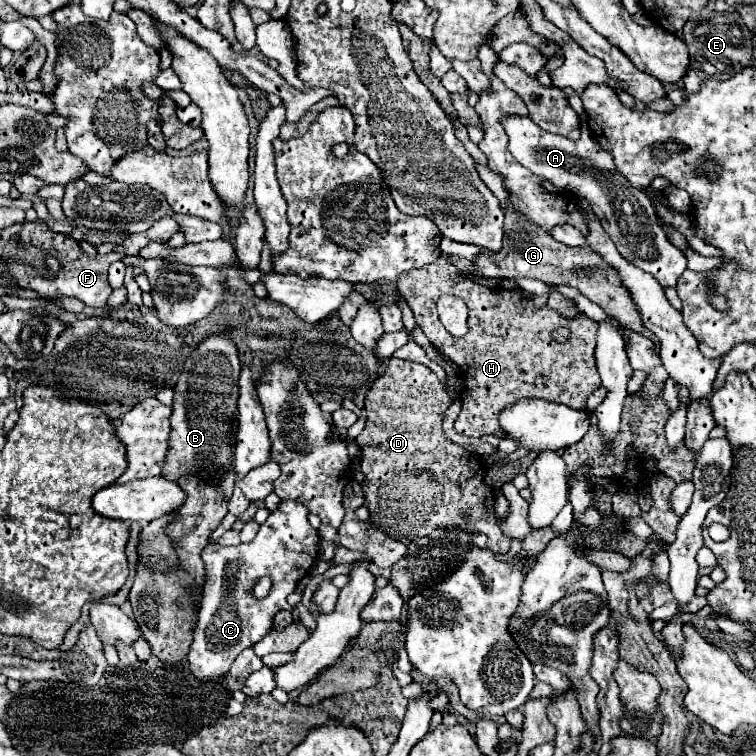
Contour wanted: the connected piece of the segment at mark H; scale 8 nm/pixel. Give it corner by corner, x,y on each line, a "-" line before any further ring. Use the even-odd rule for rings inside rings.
441,256
428,266
402,272
397,280
397,288
414,312
416,324
420,324
440,354
458,364
460,376
466,382
466,390
460,394
462,410
454,422
456,432
470,436
470,430
500,430
498,414
502,408
524,398
538,400
544,396
548,402
586,410
586,398
600,388
594,358
598,322
586,314
566,320
548,306
536,308
532,294
524,290
488,288
460,274
458,268
-
442,294
464,296
470,314
466,336
454,338
438,320
436,303
-
560,326
570,326
572,330
566,342
556,342
550,336

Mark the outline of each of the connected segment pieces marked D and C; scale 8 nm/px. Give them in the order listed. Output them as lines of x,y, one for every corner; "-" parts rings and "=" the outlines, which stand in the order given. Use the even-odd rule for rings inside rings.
390,358
388,368
382,376
372,384
364,408
366,408
366,426
356,438
360,446
360,470
364,474
362,490
366,496
366,508
370,512
370,524
380,528
386,536
410,544
416,538
430,536
434,530
462,528
466,532
482,532
490,538
490,548
494,552
508,552
510,540
500,532
496,524
494,510
494,490
484,482
486,464
476,452
468,452
466,448
450,442
442,432
442,418
446,408
454,400
448,396
446,388
440,384
438,376
426,368
424,364
-
466,510
470,522
460,518
460,512
=
280,500
278,508
260,526
256,538
248,544
220,546
208,542
202,550
206,566
206,584
198,624
194,630
194,642
188,652
190,670
200,678
216,678
228,672
232,660
248,646
262,640
272,620
280,610
292,612
288,596
296,590
298,582
310,574
318,558
320,534
308,522
308,510
296,500
-
262,576
272,578
270,594
262,600
254,598
252,590

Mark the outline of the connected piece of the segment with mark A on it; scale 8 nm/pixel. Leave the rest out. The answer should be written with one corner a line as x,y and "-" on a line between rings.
502,116
500,122
508,134
508,152
522,166
552,182
556,188
576,190
580,196
584,196
592,204
596,216
600,216
602,226
616,244
618,252
628,262
644,272
650,272
660,286
676,286
678,276
686,270
686,256
670,244
668,236
658,224
658,216
646,192
636,192
636,188
632,188
628,180
624,180
624,176
612,168
612,156
608,156
608,152
596,144
596,138
588,126
584,126
582,138
572,142
570,138
544,132
526,116

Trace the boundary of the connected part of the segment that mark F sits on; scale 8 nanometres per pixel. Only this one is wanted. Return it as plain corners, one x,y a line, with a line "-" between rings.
162,218
158,220
150,230
142,232
142,234
132,234
130,238
126,238
126,242
117,245
116,249
112,251
112,254
96,255
96,258
90,258
86,256
78,242
66,234
56,234
56,232
50,232
48,226
42,222
42,220
36,220
36,222
24,222
24,228
20,232
20,238
22,242
28,242
28,244
36,244
38,242
44,242
42,248
46,252
52,252
52,256
56,256
60,262
64,262
64,270
58,274
58,276
46,276
46,274
38,274
32,266
24,266
20,262
14,262
10,260
10,276
14,278
14,282
22,288
30,288
38,294
38,288
42,292
42,296
50,298
50,296
67,296
75,297
85,303
87,306
100,308
100,310
106,310
106,312
112,312
114,308
108,306
108,298
112,294
112,288
108,284
108,266
112,262
122,260
124,254
138,254
140,248
144,248
150,240
170,240
170,236
178,230
178,224
172,220
172,218

